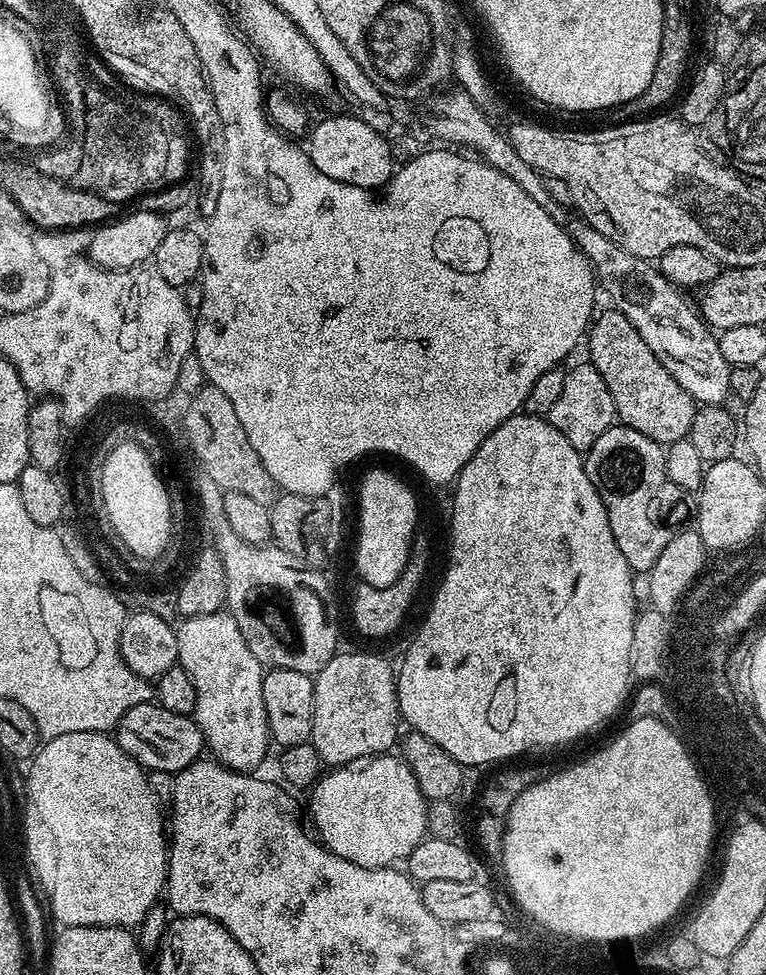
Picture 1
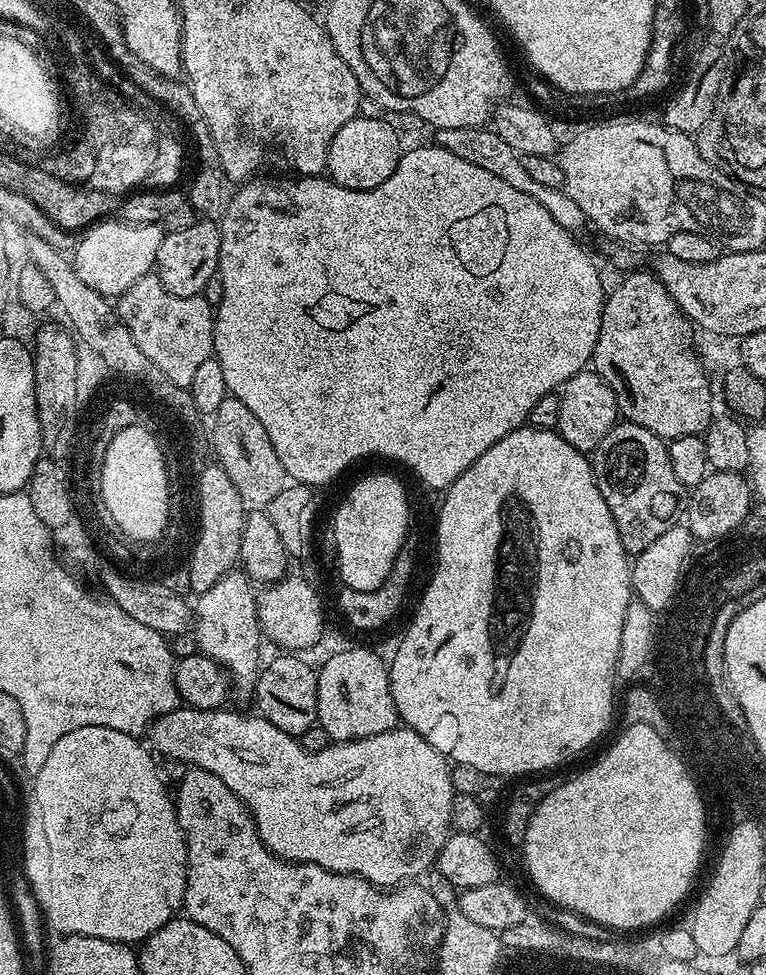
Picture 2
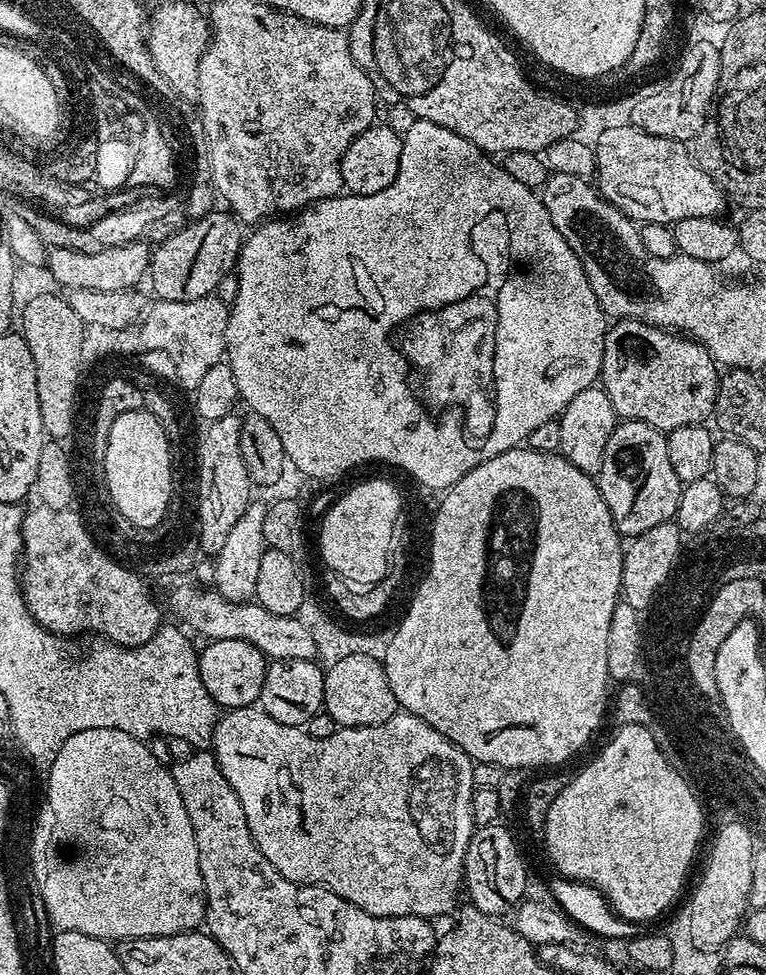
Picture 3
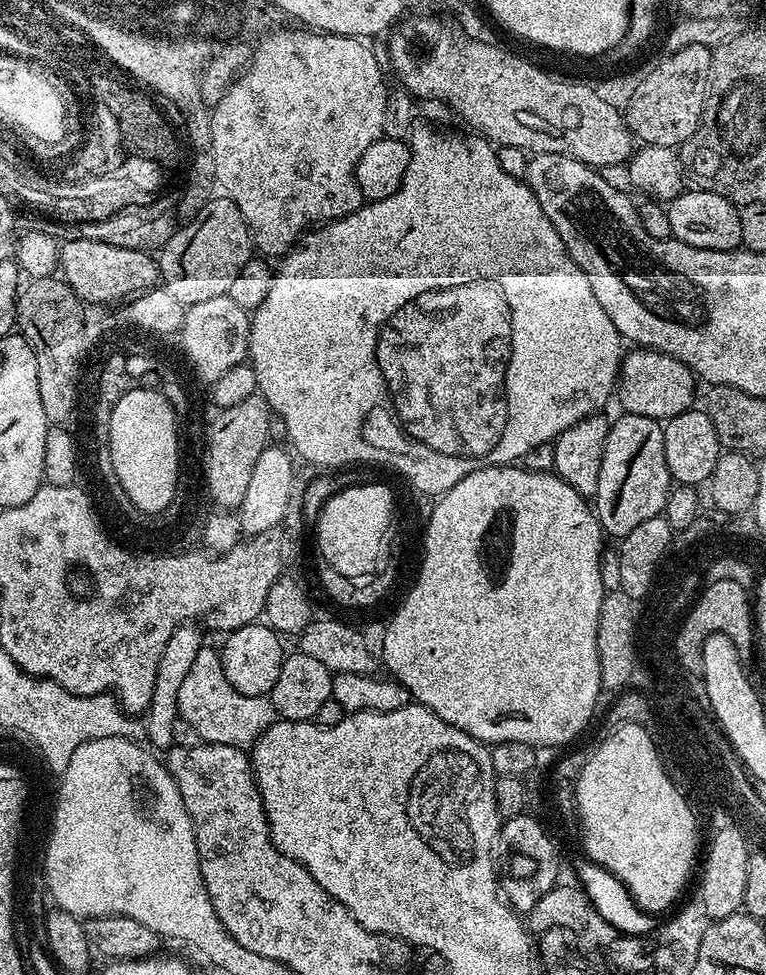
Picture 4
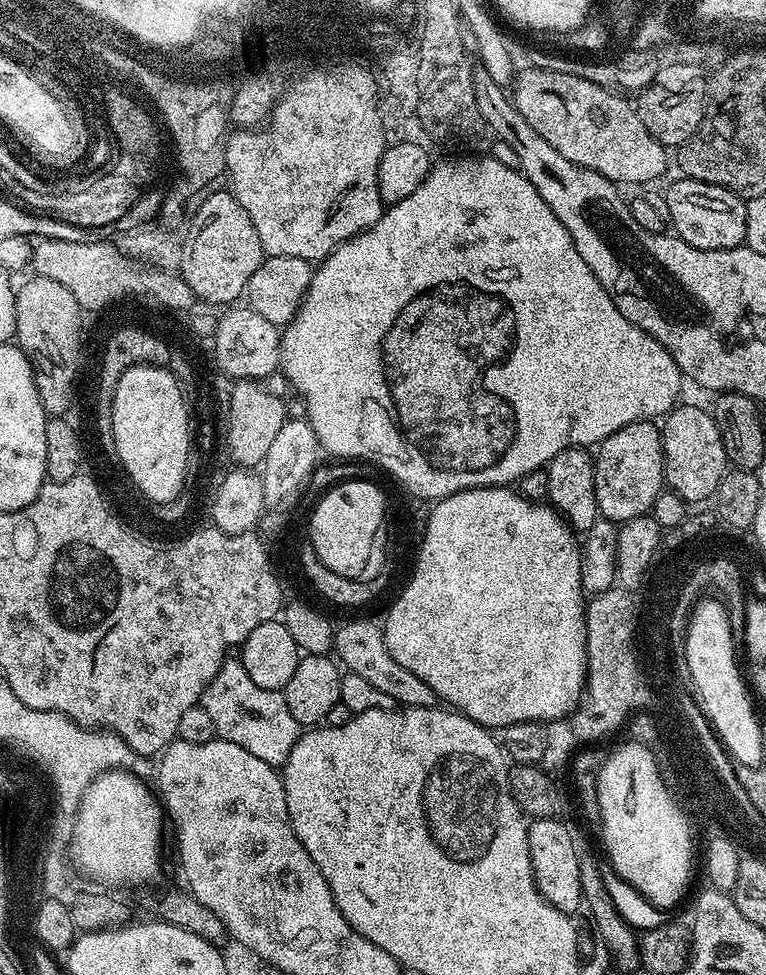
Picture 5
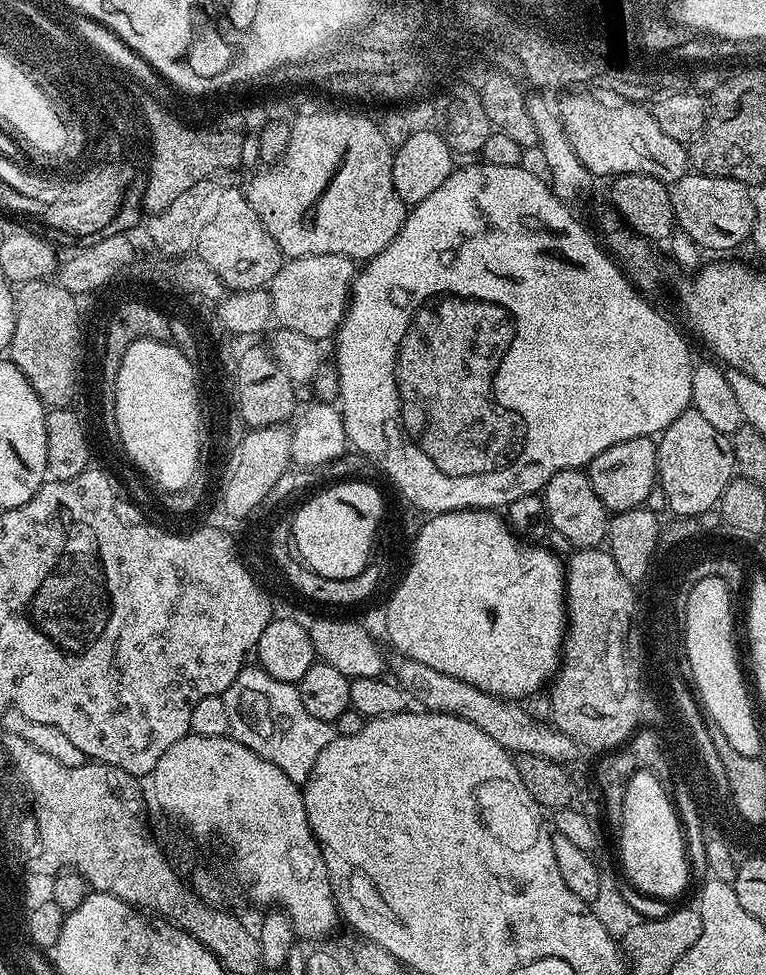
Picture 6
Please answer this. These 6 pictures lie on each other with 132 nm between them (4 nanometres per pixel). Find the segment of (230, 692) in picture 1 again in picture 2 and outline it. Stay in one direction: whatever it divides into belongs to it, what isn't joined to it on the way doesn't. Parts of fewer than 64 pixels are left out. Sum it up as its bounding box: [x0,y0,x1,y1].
[196,570,262,697]

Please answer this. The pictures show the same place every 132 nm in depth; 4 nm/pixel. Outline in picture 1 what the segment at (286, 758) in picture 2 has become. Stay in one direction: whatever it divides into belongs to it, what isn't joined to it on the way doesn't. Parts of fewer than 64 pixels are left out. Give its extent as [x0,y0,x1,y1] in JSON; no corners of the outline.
[114,702,429,868]

